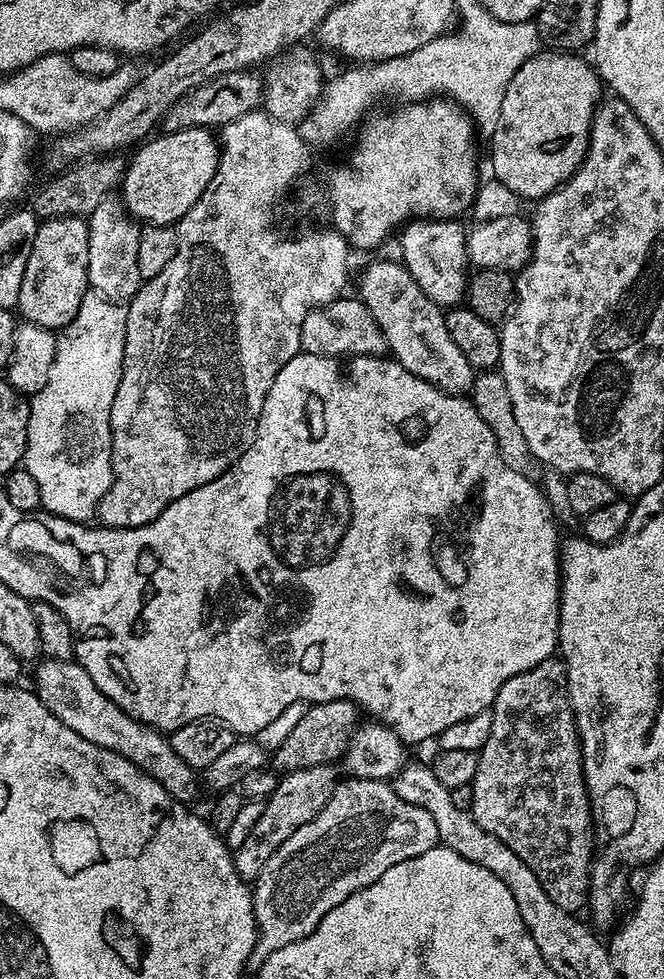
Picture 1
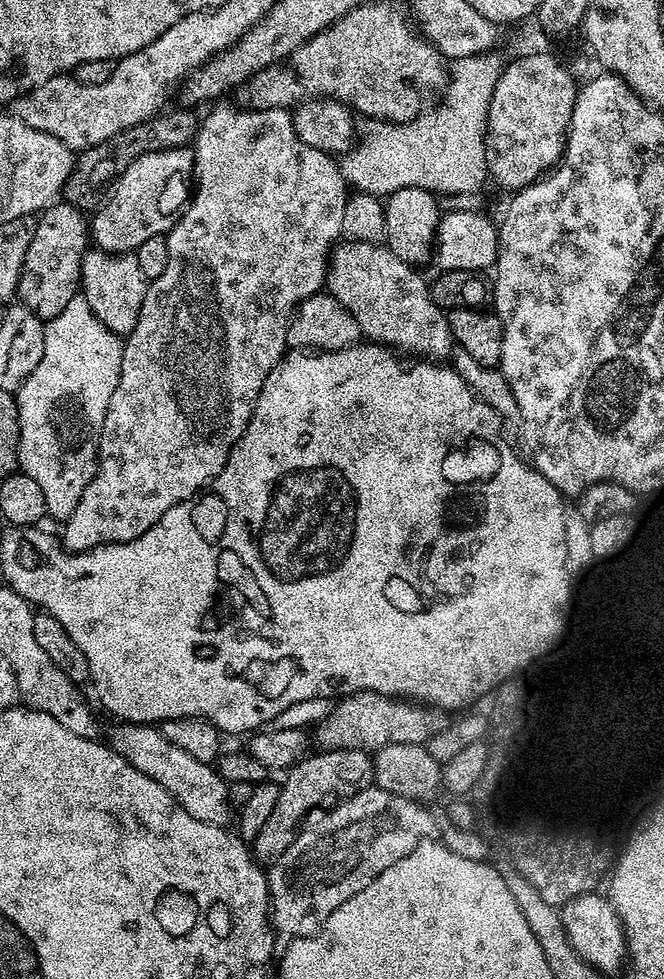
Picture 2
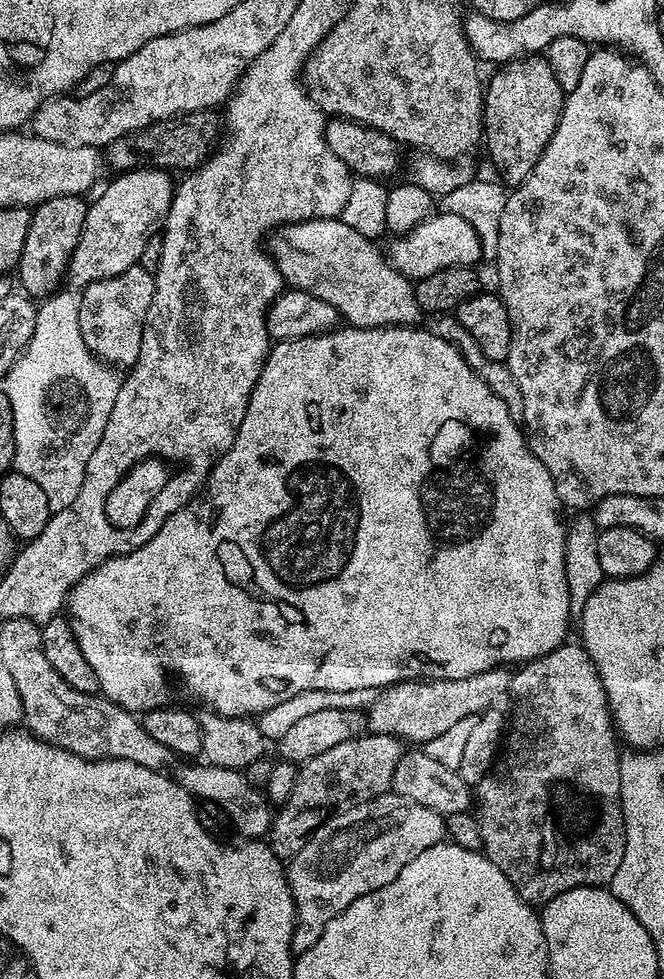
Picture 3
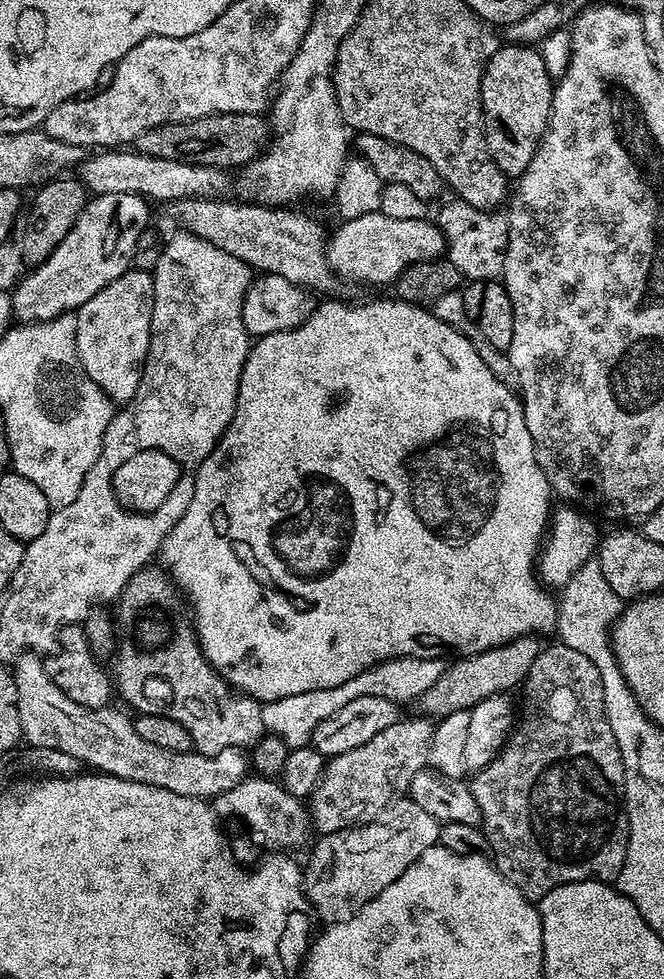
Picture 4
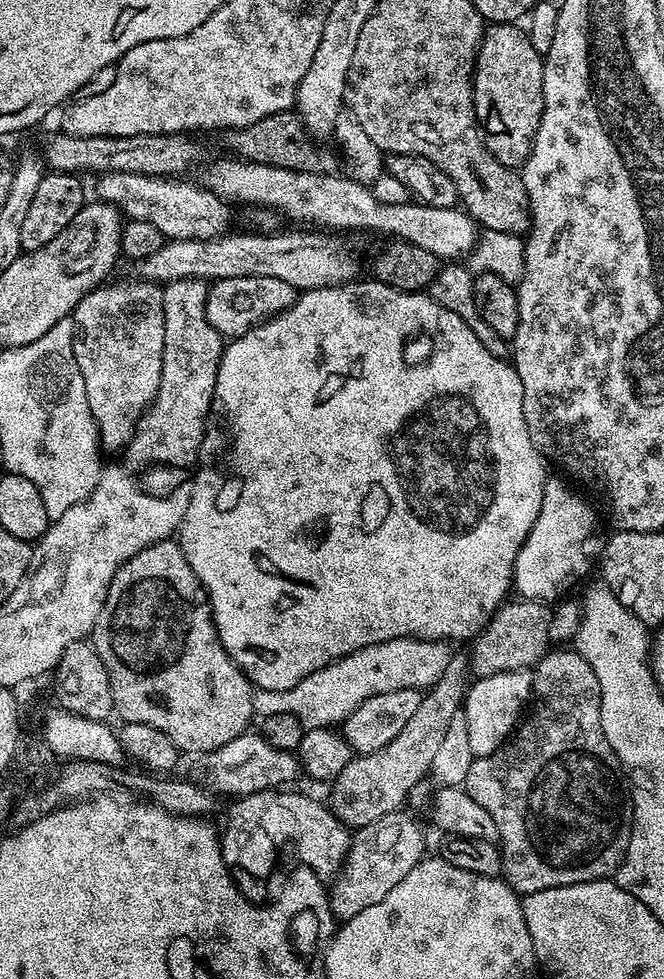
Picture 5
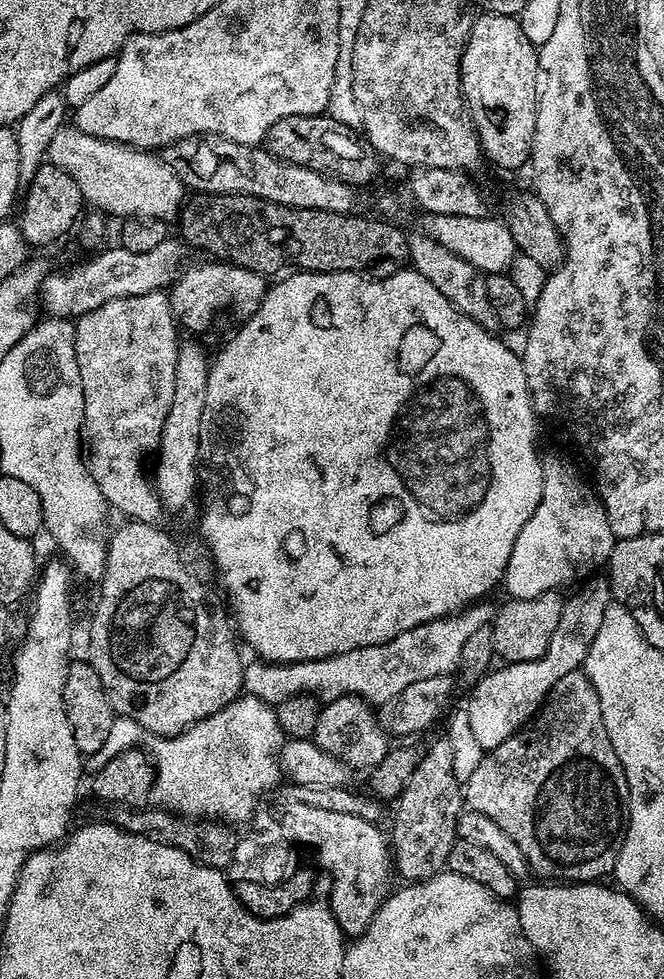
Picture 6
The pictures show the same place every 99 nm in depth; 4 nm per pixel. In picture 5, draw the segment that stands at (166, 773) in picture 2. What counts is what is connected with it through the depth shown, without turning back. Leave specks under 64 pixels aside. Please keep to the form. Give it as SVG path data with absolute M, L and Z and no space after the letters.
M264 789L261 792L241 796L231 805L235 817L245 820L247 817L259 818L277 827L292 825L292 830L281 831L281 836L288 848L297 856L299 863L305 868L314 870L321 880L328 882L344 866L348 856L348 847L352 844L352 836L347 824L342 823L327 803L319 804L312 796L303 796L300 792L290 790Z

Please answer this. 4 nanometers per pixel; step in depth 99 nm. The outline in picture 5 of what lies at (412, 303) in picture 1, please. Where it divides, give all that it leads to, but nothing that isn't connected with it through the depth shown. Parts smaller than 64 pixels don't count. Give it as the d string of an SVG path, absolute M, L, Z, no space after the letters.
M105 172L99 177L96 192L101 201L115 204L128 220L158 226L168 240L209 240L225 235L232 224L232 212L225 201L199 183L186 184L182 178L143 176L129 172Z

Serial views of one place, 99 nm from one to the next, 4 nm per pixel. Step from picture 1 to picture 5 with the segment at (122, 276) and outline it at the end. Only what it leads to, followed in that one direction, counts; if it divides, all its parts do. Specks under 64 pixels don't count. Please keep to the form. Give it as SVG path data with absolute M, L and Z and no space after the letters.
M143 278L124 280L121 284L107 283L85 294L72 311L70 319L76 324L74 358L86 382L86 402L94 414L100 446L105 453L119 453L132 440L138 422L144 416L162 376L162 346L164 345L164 293L159 283Z

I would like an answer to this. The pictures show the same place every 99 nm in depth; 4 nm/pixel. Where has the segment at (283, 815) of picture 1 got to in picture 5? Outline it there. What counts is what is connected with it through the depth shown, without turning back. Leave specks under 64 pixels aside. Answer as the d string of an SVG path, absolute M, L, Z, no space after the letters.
M454 654L450 658L450 666L446 666L446 674L442 674L435 688L423 693L421 705L402 732L380 750L353 755L346 770L342 770L342 774L338 774L330 784L330 807L342 823L352 830L365 828L378 822L378 818L391 812L399 812L405 807L414 786L431 773L434 754L440 749L442 737L446 735L454 714L461 712L464 707L469 683L469 657Z

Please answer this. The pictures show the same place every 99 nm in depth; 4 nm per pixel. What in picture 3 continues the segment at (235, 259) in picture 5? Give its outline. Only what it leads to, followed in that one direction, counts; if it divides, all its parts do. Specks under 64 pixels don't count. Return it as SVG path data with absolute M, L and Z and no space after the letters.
M437 211L435 214L429 216L427 220L416 224L404 235L397 235L392 241L394 242L392 244L392 252L390 251L390 259L393 266L413 282L425 280L427 276L434 274L438 270L475 265L477 263L475 260L478 258L481 259L482 256L479 236L475 232L474 227L470 226L465 218L442 211Z

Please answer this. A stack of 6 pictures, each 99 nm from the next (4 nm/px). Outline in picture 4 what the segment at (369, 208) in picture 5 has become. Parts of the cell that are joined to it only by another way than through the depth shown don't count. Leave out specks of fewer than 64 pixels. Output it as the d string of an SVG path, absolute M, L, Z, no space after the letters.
M100 150L89 155L78 168L79 181L92 196L138 194L152 202L219 197L220 191L230 184L228 176L225 169L212 168L209 164L174 162L174 158L154 158L135 150Z

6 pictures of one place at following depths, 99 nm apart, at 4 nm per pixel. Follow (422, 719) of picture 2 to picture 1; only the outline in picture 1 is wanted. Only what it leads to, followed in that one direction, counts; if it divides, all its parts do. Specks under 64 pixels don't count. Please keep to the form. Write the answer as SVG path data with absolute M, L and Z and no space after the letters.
M331 700L309 706L298 726L294 726L294 731L286 734L286 738L282 738L282 742L271 753L271 767L283 774L306 770L309 766L336 764L346 752L361 720L361 709L353 700Z

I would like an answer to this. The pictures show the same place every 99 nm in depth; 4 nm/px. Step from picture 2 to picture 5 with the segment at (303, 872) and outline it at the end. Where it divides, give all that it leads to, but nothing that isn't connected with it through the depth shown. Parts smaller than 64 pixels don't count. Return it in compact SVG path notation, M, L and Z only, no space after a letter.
M408 810L391 812L378 818L378 822L370 826L355 829L344 866L331 881L328 894L328 907L331 908L332 915L337 921L343 922L354 918L354 914L362 914L366 906L374 906L374 902L382 902L382 898L386 898L386 894L390 894L390 890L394 890L394 886L398 886L398 882L402 882L402 878L406 878L406 874L410 874L410 870L414 870L414 866L418 866L418 862L425 859L424 832L411 814L413 815Z

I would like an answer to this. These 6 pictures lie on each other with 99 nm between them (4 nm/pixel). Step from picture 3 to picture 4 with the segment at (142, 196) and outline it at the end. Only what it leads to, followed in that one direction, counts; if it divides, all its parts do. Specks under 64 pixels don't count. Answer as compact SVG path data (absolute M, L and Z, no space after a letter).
M138 194L92 196L82 214L78 214L78 222L74 222L70 234L58 242L58 250L35 265L11 289L13 317L20 322L39 322L53 320L64 312L75 313L77 308L90 302L102 286L129 271L134 246L138 246L138 238L150 228L148 207L149 201Z

